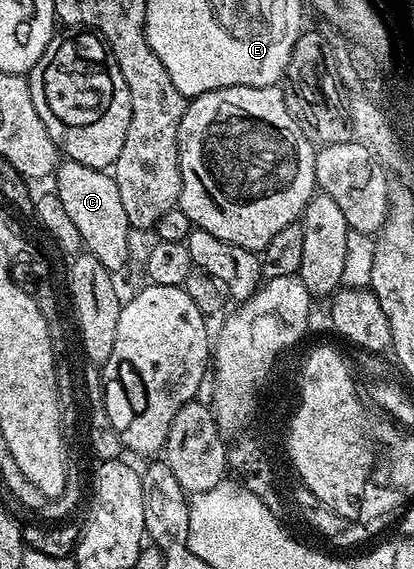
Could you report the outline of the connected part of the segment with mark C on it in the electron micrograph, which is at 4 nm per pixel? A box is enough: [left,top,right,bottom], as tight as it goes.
[53,159,133,270]

